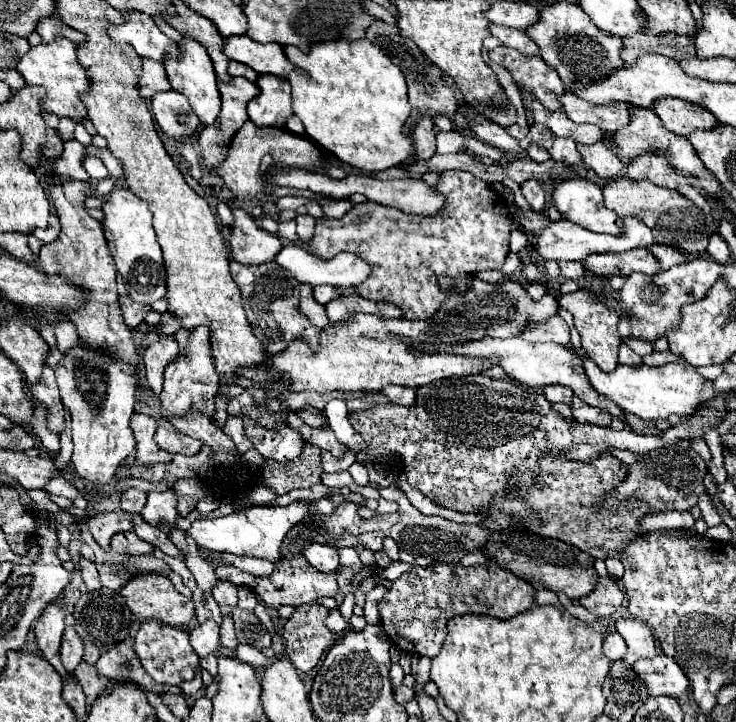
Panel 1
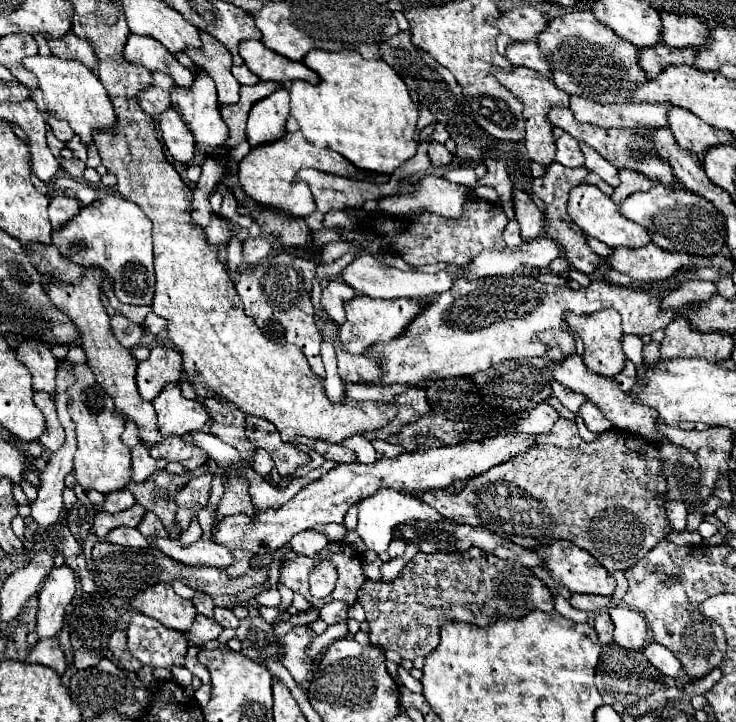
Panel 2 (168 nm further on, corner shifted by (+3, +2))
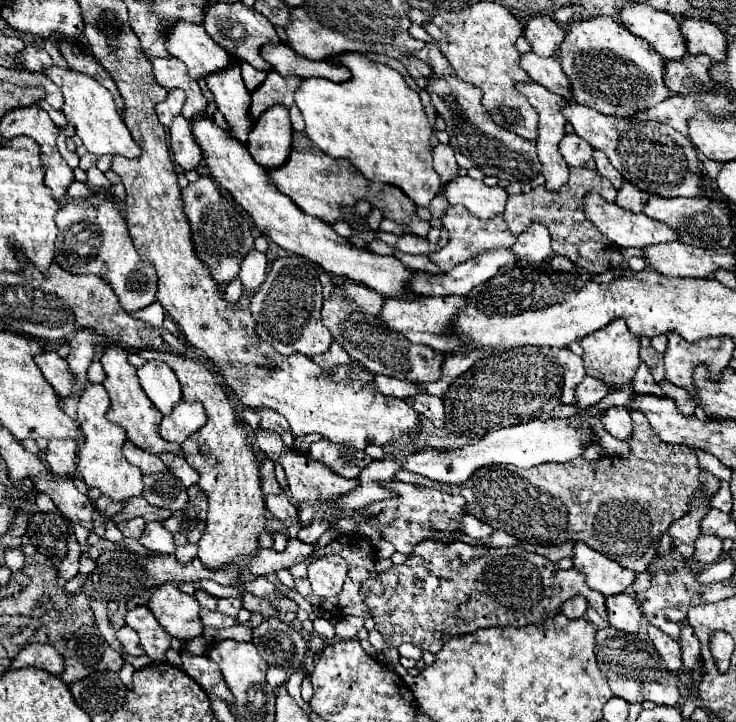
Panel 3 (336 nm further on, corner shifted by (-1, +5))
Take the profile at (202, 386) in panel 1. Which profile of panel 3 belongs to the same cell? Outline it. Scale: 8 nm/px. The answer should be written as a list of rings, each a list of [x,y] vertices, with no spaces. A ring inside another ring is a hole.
[[[179,401],[169,415],[163,417],[159,435],[167,441],[183,443],[191,433],[205,425],[205,409],[199,401]]]

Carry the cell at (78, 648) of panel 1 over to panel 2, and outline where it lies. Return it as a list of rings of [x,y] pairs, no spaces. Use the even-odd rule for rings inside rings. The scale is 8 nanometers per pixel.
[[[57,638],[39,640],[39,642],[29,650],[27,662],[49,666],[49,668],[53,668],[57,674],[63,674],[65,668],[67,668],[67,664],[65,664],[65,654],[63,654]]]

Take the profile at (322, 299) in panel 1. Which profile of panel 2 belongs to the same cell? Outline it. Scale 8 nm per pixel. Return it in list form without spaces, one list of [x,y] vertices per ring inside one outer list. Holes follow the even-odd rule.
[[[335,278],[335,280],[331,280],[329,286],[323,290],[321,306],[325,306],[327,312],[329,312],[329,316],[341,326],[341,324],[345,322],[345,308],[343,308],[343,304],[345,304],[347,300],[353,300],[355,294],[357,294],[357,292],[355,292],[349,284],[345,284],[343,280]]]

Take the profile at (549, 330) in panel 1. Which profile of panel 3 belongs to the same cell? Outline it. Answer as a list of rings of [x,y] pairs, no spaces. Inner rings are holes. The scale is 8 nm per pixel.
[[[561,349],[559,351],[559,363],[563,367],[563,393],[561,393],[561,401],[563,403],[575,403],[573,389],[585,377],[583,359],[579,355],[575,355],[571,349]]]

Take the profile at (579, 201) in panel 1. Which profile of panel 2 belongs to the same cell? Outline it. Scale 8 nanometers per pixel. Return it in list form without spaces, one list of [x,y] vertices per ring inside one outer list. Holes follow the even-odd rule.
[[[579,184],[571,190],[571,196],[569,196],[569,216],[571,220],[583,230],[587,232],[589,236],[605,242],[609,248],[619,248],[619,246],[625,246],[625,248],[641,248],[641,246],[647,246],[651,242],[651,234],[647,232],[647,228],[643,228],[641,224],[635,224],[631,222],[629,218],[625,218],[617,204],[605,196],[597,186],[591,186],[591,184]]]

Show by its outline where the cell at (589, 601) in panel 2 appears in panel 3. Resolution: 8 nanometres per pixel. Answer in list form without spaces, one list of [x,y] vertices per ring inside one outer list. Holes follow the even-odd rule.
[[[575,595],[575,597],[571,597],[571,599],[567,599],[567,601],[563,603],[561,613],[567,615],[567,617],[575,617],[575,619],[579,619],[579,617],[585,615],[587,607],[589,607],[587,599],[585,599],[583,595]]]

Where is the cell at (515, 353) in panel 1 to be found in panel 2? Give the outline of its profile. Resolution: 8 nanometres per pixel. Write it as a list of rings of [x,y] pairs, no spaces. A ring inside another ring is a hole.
[[[573,354],[569,358],[565,358],[563,362],[559,364],[549,364],[553,376],[557,382],[565,384],[567,388],[571,388],[573,392],[579,392],[579,394],[585,394],[593,404],[597,404],[601,408],[601,412],[613,422],[615,428],[621,428],[621,430],[629,430],[629,432],[635,432],[643,438],[649,438],[649,440],[655,440],[655,442],[667,442],[665,434],[659,430],[659,422],[655,420],[655,412],[651,408],[645,408],[645,404],[639,404],[637,400],[631,400],[627,396],[627,392],[623,392],[617,382],[613,378],[605,378],[605,376],[595,376],[595,372],[587,370],[587,366],[583,364],[581,356]]]

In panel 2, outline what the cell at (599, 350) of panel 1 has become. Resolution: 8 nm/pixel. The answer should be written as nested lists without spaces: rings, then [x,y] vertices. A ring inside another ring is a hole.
[[[601,310],[591,316],[571,314],[567,322],[585,344],[583,362],[591,372],[613,378],[623,370],[627,358],[621,350],[623,330],[619,312]]]

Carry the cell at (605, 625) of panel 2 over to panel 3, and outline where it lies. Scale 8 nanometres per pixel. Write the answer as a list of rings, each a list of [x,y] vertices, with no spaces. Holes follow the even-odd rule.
[[[421,541],[415,551],[407,557],[405,563],[393,565],[391,569],[375,575],[365,581],[361,587],[361,597],[371,611],[375,629],[383,635],[387,647],[397,649],[401,643],[413,643],[421,651],[437,653],[443,645],[443,633],[461,635],[471,633],[481,627],[521,627],[529,623],[539,623],[543,619],[561,611],[561,605],[571,597],[571,591],[587,597],[589,605],[603,617],[609,619],[605,597],[587,589],[583,575],[575,569],[561,571],[545,557],[537,553],[527,553],[519,547],[475,547],[461,541],[439,543],[439,541]]]

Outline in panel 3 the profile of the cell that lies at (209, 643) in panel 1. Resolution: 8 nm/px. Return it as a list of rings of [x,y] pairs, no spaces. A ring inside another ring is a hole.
[[[201,609],[201,623],[203,627],[215,627],[215,629],[223,629],[223,627],[233,627],[237,623],[235,617],[227,617],[219,611],[209,611],[209,609]]]

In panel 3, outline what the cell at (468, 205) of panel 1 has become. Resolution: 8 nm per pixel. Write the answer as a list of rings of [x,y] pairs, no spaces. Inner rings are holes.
[[[461,205],[449,207],[441,219],[443,227],[449,231],[449,243],[443,249],[437,249],[433,253],[429,253],[429,259],[439,267],[449,271],[451,267],[455,267],[461,261],[467,261],[469,257],[473,257],[475,253],[481,253],[483,249],[491,249],[491,247],[511,247],[515,243],[515,235],[507,229],[507,223],[503,219],[503,215],[497,215],[493,219],[477,219],[471,217]]]

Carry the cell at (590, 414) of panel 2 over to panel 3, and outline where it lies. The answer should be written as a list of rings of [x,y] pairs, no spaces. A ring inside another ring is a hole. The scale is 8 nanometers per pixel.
[[[609,407],[609,409],[601,411],[599,419],[601,419],[603,427],[615,439],[627,439],[633,433],[633,429],[631,429],[631,417],[629,417],[629,409],[627,407]]]

